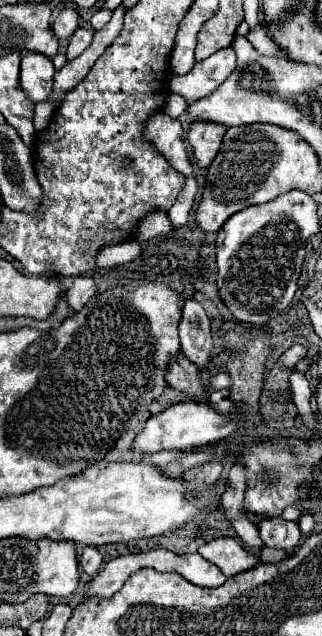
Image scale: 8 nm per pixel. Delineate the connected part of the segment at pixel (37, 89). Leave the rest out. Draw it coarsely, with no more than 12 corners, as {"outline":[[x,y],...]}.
{"outline":[[24,53],[20,85],[32,103],[52,95],[54,65]]}

